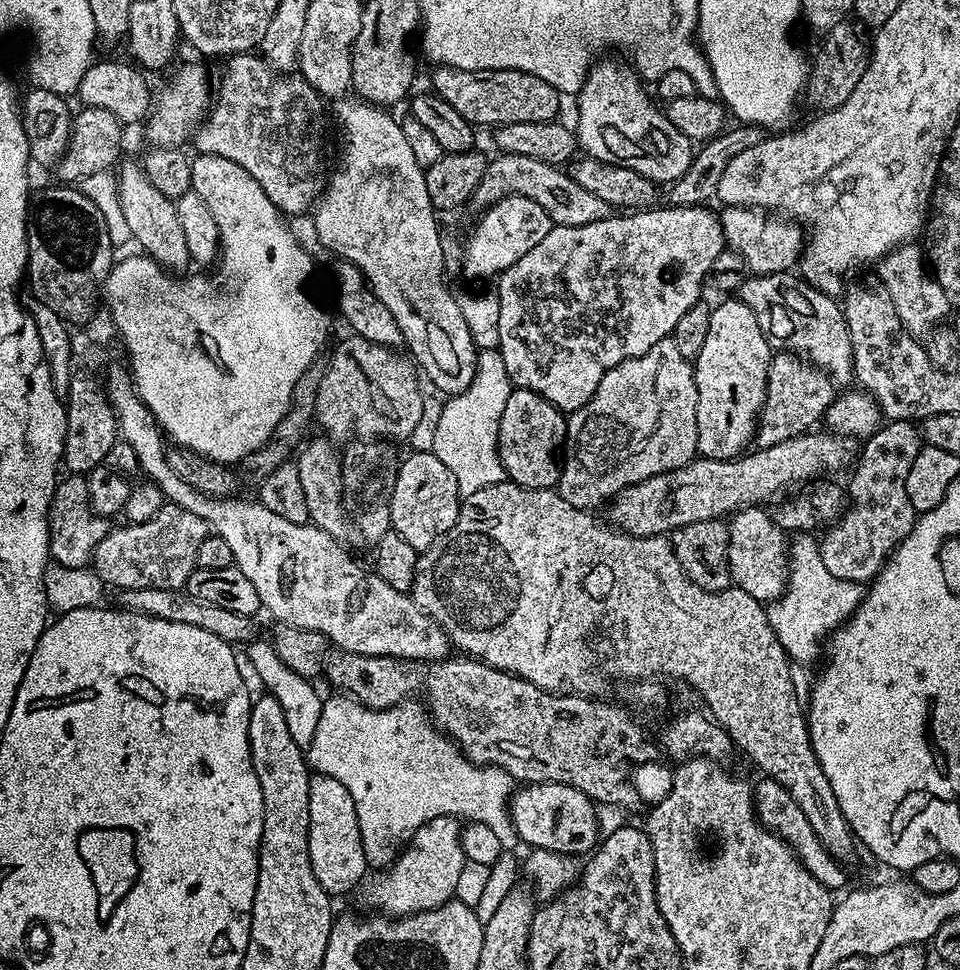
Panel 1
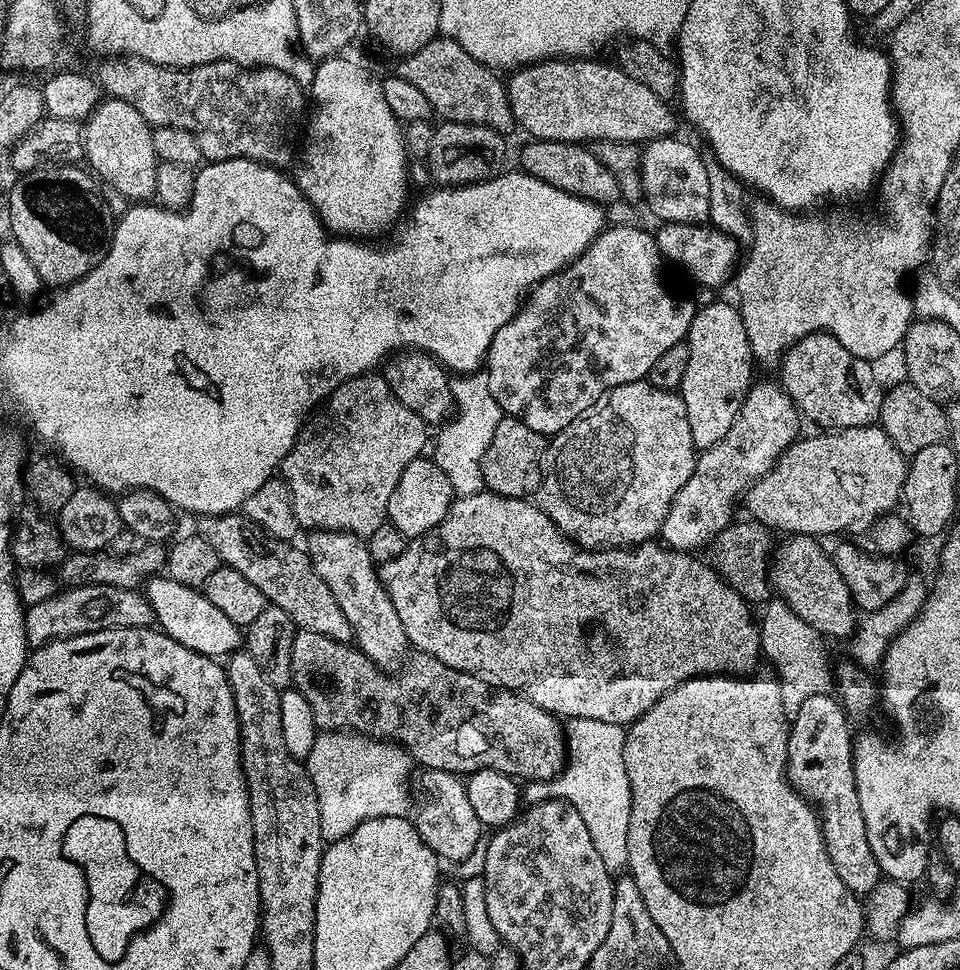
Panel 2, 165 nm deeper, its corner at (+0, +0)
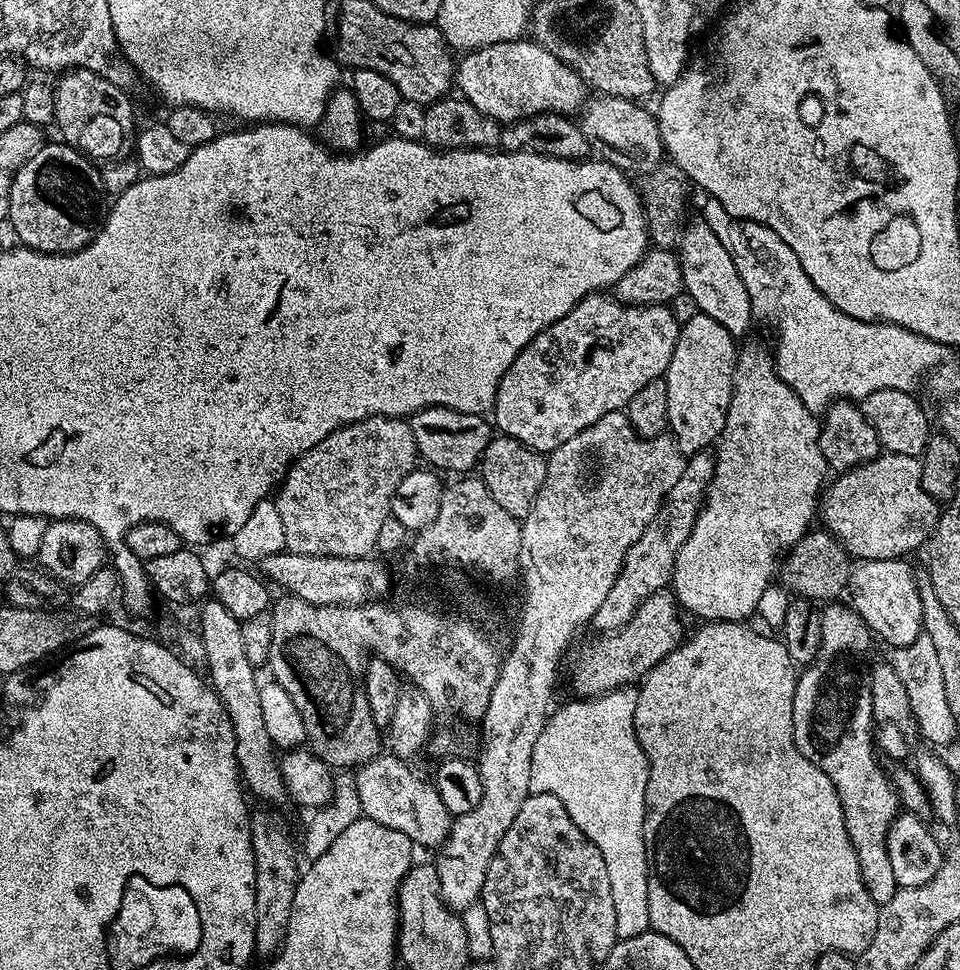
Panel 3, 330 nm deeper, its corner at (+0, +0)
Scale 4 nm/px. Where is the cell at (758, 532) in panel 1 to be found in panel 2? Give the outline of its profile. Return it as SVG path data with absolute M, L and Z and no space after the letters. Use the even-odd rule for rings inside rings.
M792 534L781 540L784 541L781 544L779 541L770 564L770 579L775 595L819 634L825 637L851 637L858 627L858 612L829 549L824 549L820 545L823 543L815 536Z

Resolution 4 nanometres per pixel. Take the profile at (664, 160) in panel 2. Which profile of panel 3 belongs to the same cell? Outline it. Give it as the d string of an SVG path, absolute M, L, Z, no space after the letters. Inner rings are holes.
M702 218L689 219L680 234L678 255L680 273L684 279L684 291L690 293L697 303L697 310L714 318L721 326L737 338L743 338L748 327L754 324L752 299L746 294L746 285L738 278L738 270L734 270L734 258L722 242L718 242L718 234L710 230L710 226Z

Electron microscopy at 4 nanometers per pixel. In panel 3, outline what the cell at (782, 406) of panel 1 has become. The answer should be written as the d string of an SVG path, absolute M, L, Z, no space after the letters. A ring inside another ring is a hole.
M707 451L693 452L685 459L682 478L678 478L678 482L674 482L674 490L666 494L658 514L654 514L642 538L638 538L638 542L630 546L618 578L614 578L610 592L592 616L590 624L600 631L597 633L611 634L620 631L628 625L630 618L634 618L638 606L647 596L669 587L669 577L678 558L678 550L682 550L686 538L690 536L690 530L694 530L696 513L704 502L704 493L708 491L708 484L712 480L713 463L713 457Z

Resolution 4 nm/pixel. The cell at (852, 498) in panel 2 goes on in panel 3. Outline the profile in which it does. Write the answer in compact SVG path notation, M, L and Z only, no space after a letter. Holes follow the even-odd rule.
M881 451L870 462L839 473L835 479L833 484L831 481L823 489L822 499L818 504L818 516L819 519L820 516L824 519L823 527L838 537L846 551L857 561L899 560L907 557L907 552L912 552L915 548L923 549L927 545L942 512L937 501L926 494L922 484L922 466L917 457Z

